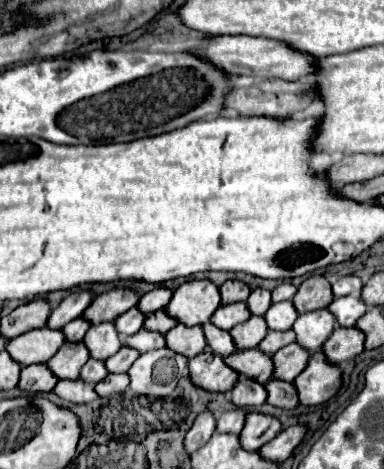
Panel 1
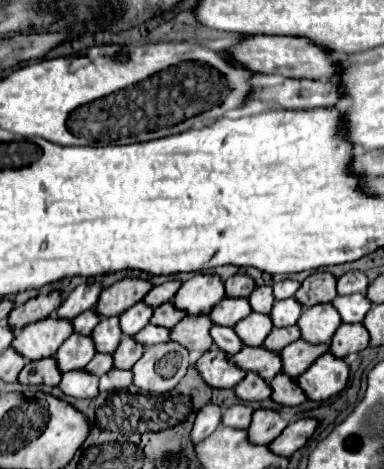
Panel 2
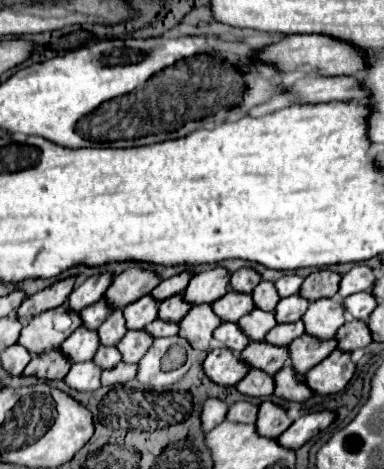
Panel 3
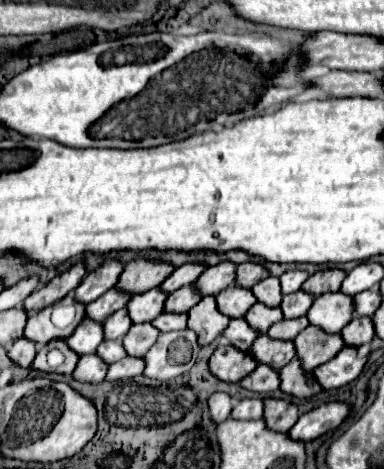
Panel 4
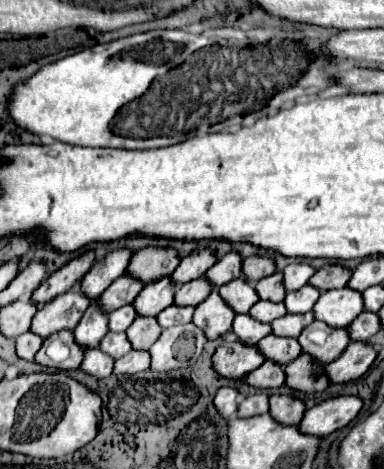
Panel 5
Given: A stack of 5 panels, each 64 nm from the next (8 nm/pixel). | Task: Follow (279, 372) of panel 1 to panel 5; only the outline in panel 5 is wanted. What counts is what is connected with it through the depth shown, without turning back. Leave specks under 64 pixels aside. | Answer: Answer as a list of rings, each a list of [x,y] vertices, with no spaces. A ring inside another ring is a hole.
[[[314,320],[308,328],[304,328],[298,340],[304,352],[324,364],[336,360],[352,342],[346,328],[330,328],[326,322],[320,320]]]

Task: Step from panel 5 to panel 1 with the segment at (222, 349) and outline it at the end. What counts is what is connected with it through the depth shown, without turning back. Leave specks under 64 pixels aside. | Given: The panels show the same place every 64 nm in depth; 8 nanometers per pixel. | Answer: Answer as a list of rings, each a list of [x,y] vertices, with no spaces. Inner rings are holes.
[[[210,348],[188,362],[194,384],[208,388],[210,392],[228,392],[238,382],[238,372],[224,364],[224,358]]]

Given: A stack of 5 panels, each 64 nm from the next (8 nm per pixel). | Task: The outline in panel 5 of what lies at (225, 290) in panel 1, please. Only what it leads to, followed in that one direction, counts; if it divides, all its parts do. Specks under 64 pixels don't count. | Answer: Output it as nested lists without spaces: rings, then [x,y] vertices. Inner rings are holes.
[[[250,256],[250,258],[244,260],[242,270],[244,270],[246,280],[254,284],[264,276],[274,274],[276,272],[276,262],[272,258],[268,258],[268,256]]]

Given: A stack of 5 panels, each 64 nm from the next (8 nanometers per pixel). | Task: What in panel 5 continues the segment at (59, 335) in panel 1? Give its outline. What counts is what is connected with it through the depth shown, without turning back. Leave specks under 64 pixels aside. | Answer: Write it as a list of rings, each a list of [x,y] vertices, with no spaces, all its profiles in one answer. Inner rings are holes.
[[[80,290],[64,292],[38,308],[36,316],[32,318],[30,330],[40,334],[42,338],[46,338],[58,330],[72,330],[80,322],[88,304],[90,304],[90,300],[84,292],[80,292]]]

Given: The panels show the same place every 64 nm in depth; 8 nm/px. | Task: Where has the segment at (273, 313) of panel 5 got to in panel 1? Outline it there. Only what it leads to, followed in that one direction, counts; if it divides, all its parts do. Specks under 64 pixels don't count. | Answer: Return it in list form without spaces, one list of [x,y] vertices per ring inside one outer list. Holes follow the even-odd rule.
[[[250,316],[246,322],[242,324],[236,324],[230,334],[232,338],[236,340],[236,346],[238,350],[244,350],[244,348],[256,348],[264,336],[268,332],[268,324],[262,316]]]

